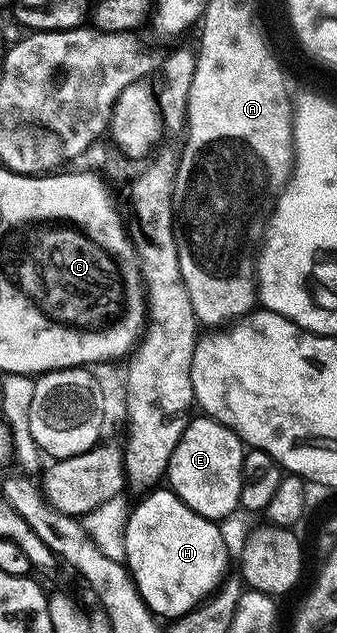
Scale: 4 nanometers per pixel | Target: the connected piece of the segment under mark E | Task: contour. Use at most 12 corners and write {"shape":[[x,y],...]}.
{"shape":[[191,417],[165,481],[205,518],[239,509],[242,439]]}

